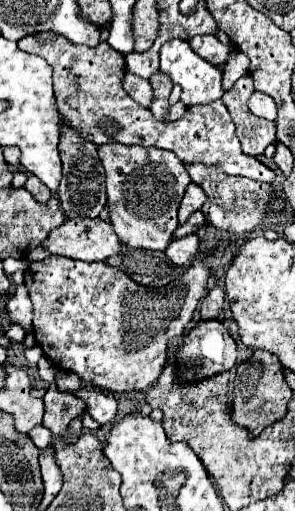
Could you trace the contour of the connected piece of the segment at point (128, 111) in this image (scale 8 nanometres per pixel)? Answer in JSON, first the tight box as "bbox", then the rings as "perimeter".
{"bbox":[17,32,275,182],"perimeter":[[[39,32],[25,36],[17,42],[23,52],[37,54],[47,60],[53,68],[53,88],[57,96],[57,108],[61,114],[61,122],[67,122],[81,130],[83,138],[95,144],[121,142],[121,144],[141,144],[141,146],[157,146],[177,154],[185,164],[207,164],[217,166],[225,174],[247,176],[259,182],[275,180],[275,172],[267,164],[263,164],[257,156],[247,156],[241,152],[241,144],[237,140],[235,128],[229,126],[231,116],[227,106],[221,100],[209,102],[207,106],[189,106],[185,114],[175,122],[157,122],[153,114],[139,106],[123,88],[123,78],[127,72],[125,56],[109,46],[109,42],[101,42],[95,48],[77,46],[67,42],[61,34],[55,32]]]}

